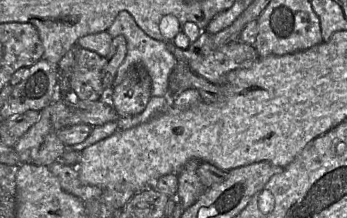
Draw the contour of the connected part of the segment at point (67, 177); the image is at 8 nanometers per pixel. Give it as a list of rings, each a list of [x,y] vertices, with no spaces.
[[[54,162],[48,166],[50,171],[60,182],[62,189],[83,202],[99,199],[103,189],[97,186],[86,185],[81,182],[77,167],[72,167],[60,162]]]

